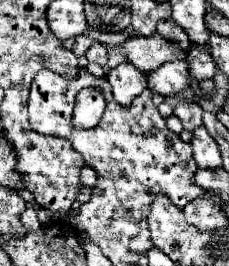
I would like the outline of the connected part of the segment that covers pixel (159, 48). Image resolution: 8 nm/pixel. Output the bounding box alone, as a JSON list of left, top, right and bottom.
[123,34,185,72]

